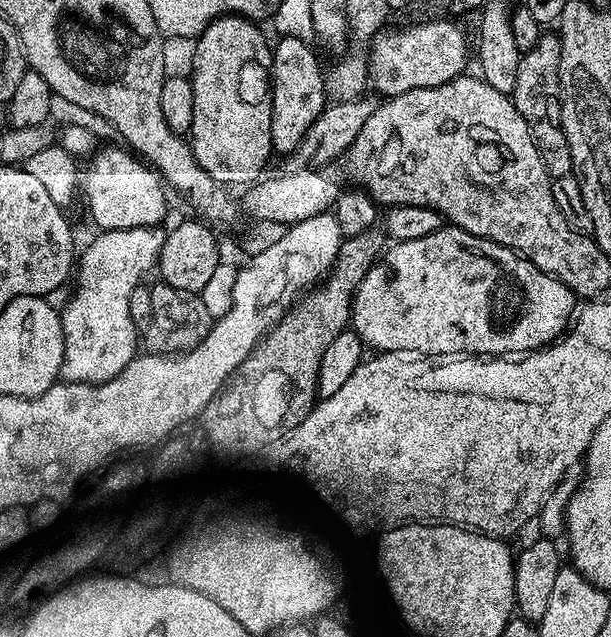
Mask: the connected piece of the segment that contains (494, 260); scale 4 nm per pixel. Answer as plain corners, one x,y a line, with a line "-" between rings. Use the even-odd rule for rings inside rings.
443,225
427,236
395,242
385,248
384,254
356,289
352,308
352,329
362,338
363,344
375,343
379,352
413,351
415,355
431,357
518,357
523,353
549,347
555,342
571,326
572,316
575,314
574,301
576,295
568,284
561,283
555,275
542,271
531,259
525,259
512,248
500,245
491,239
476,237
453,225

